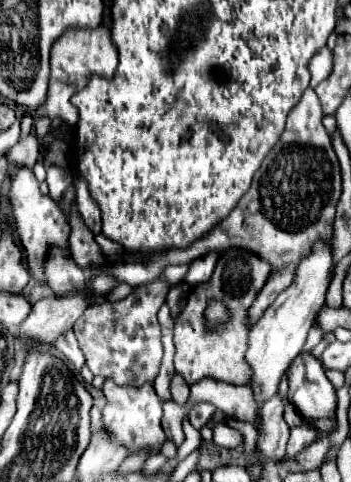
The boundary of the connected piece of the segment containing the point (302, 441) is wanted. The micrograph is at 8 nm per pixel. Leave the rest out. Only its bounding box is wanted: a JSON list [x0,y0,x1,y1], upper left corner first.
[287,423,317,457]

